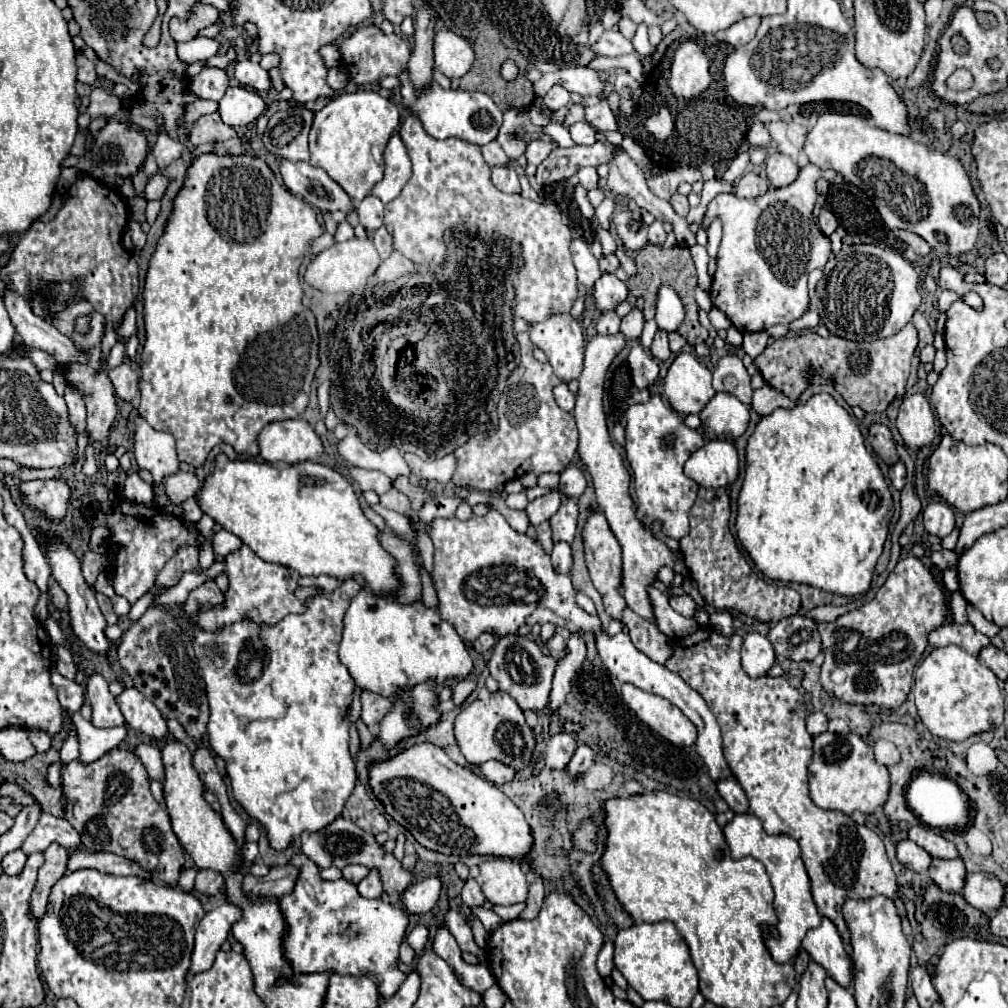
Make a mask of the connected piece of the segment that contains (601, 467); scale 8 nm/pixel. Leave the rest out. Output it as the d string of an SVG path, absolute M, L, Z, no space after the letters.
M614 333L614 335L594 335L588 345L586 345L586 353L584 353L584 369L582 375L578 377L580 383L580 391L576 395L576 407L574 407L574 417L578 423L578 431L580 431L580 441L578 441L578 453L582 463L586 465L592 483L594 483L594 491L596 491L596 499L598 505L602 507L610 529L614 531L618 543L622 545L622 561L624 561L624 573L622 573L622 587L624 587L624 599L626 605L630 609L634 609L638 615L654 619L652 615L652 605L650 599L646 595L646 585L654 583L656 573L662 565L670 565L676 573L688 573L682 555L678 551L670 551L662 541L654 539L652 533L642 525L642 521L636 517L636 511L632 509L632 499L628 493L628 485L630 485L630 475L622 463L622 457L618 455L618 451L612 447L608 429L606 429L606 415L602 409L602 387L604 387L604 375L612 363L612 359L624 349L626 345L626 337L622 333Z

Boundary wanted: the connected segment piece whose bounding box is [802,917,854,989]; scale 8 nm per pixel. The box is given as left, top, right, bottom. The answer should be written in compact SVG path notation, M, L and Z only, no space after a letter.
M822 919L822 925L816 929L810 929L802 941L802 947L806 953L824 967L824 971L842 987L852 985L852 959L846 951L842 937L838 935L834 923L830 919Z

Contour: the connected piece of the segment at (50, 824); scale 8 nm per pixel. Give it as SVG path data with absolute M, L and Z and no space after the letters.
M44 815L40 817L38 825L34 827L34 831L30 833L30 837L24 841L22 851L26 855L32 853L44 853L46 847L56 841L66 849L80 849L82 847L82 839L78 835L78 831L74 831L74 827L66 821L66 819L56 819L54 815Z

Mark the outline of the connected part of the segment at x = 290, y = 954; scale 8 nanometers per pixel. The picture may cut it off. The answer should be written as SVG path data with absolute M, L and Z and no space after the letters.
M304 853L292 855L290 863L298 867L300 875L292 893L282 895L278 905L286 919L282 951L286 959L290 959L294 971L300 975L318 971L366 975L376 983L380 997L384 997L384 1001L390 999L406 979L406 973L398 969L398 949L408 927L406 911L382 899L364 899L356 885L346 879L322 879L318 865Z

